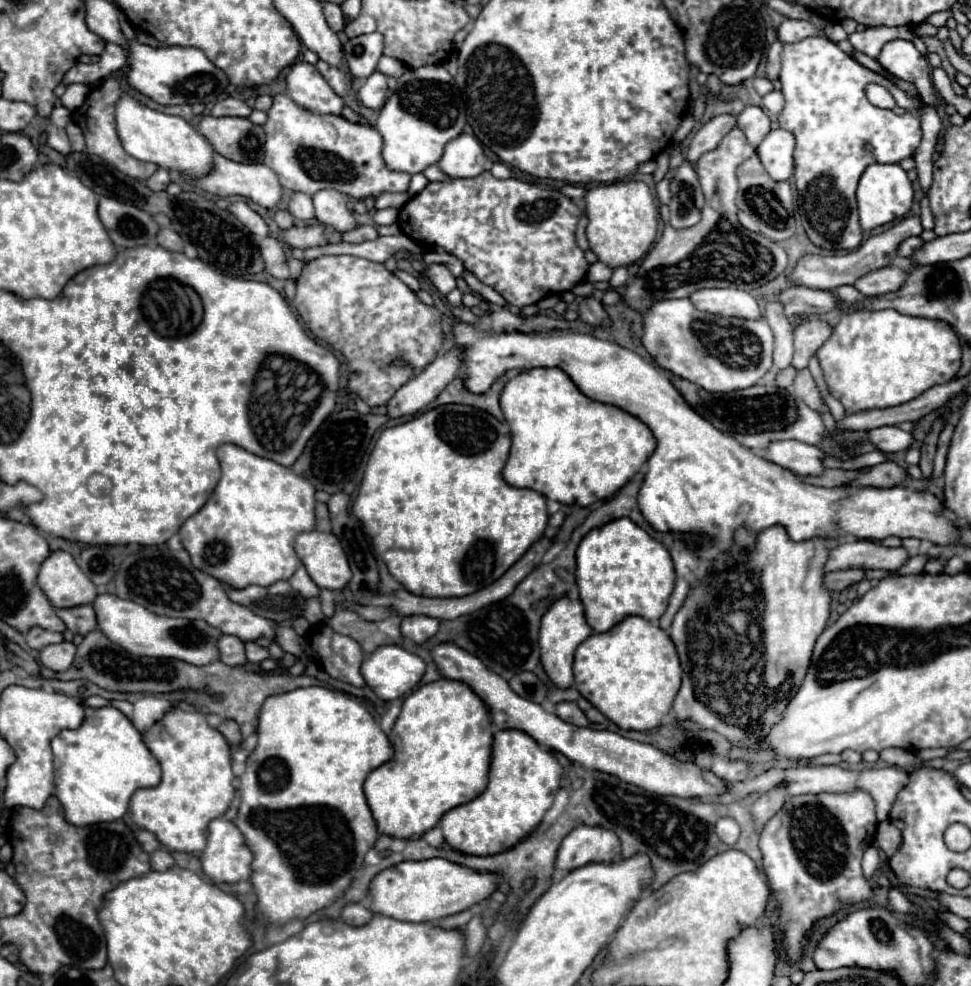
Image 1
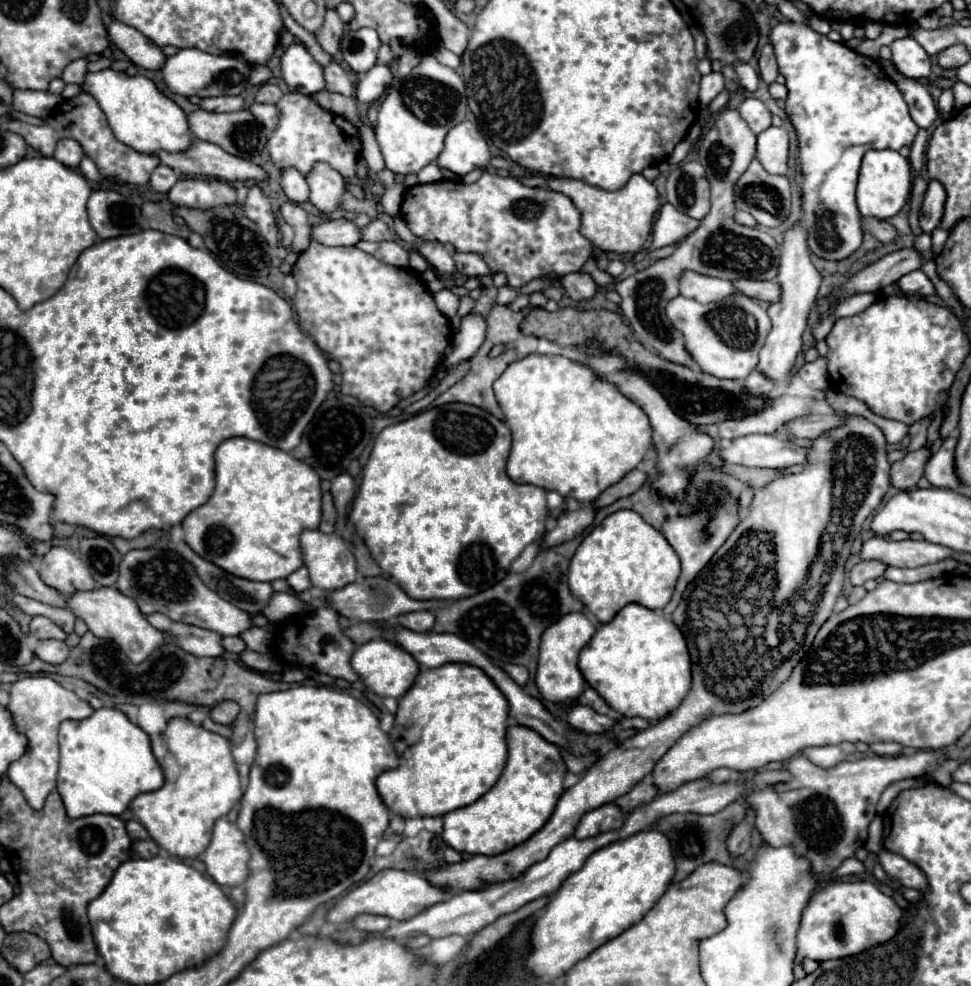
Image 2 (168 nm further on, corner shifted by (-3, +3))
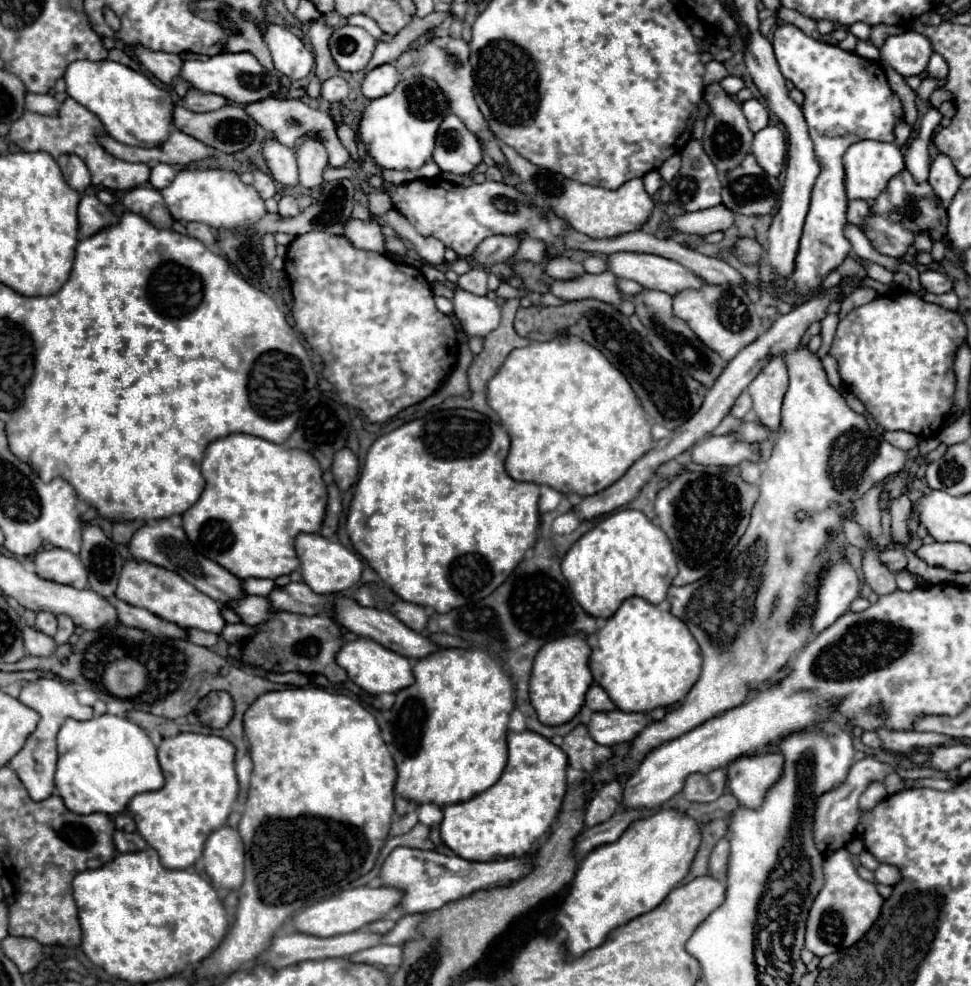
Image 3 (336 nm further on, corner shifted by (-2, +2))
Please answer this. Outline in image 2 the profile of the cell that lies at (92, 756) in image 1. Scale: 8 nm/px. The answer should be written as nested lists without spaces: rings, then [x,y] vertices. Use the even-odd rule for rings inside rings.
[[[115,707],[97,709],[83,721],[63,721],[59,747],[57,791],[71,819],[95,813],[121,815],[139,793],[157,791],[163,785],[163,771],[151,751],[149,735]]]

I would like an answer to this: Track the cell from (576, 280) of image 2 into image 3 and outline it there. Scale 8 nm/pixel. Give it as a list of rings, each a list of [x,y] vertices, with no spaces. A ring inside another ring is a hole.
[[[556,256],[548,262],[546,274],[554,280],[574,280],[584,276],[586,270],[580,262],[572,262],[568,256]]]

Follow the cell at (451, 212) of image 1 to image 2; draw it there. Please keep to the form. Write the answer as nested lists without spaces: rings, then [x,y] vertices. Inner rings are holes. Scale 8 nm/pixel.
[[[485,171],[483,177],[471,185],[443,179],[437,183],[407,187],[401,203],[401,217],[417,237],[451,243],[457,251],[483,255],[493,273],[507,273],[509,287],[523,287],[531,279],[549,273],[565,275],[579,271],[593,255],[591,241],[579,233],[581,213],[569,197],[543,187],[525,187],[515,177],[499,177],[489,171]]]

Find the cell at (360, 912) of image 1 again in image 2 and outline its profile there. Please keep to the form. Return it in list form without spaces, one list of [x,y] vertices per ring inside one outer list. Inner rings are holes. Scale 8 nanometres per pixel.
[[[359,915],[359,917],[353,921],[353,927],[355,927],[355,929],[373,931],[373,933],[381,933],[381,931],[385,931],[389,925],[391,925],[391,919],[389,919],[389,917],[379,917],[379,915]]]

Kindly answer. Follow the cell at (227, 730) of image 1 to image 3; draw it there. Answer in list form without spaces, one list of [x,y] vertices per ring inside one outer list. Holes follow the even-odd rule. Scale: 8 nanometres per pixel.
[[[210,692],[208,698],[204,698],[198,704],[196,710],[198,710],[198,716],[200,716],[202,724],[206,724],[210,728],[224,728],[234,714],[234,704],[232,704],[230,694]]]

